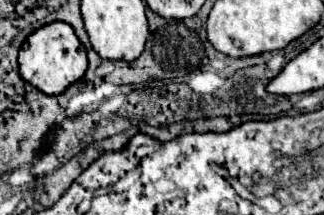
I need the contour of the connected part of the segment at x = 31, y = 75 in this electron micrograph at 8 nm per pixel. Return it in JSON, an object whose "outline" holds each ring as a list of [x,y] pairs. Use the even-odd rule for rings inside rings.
{"outline":[[[51,22],[35,30],[27,44],[19,50],[19,74],[45,94],[61,94],[69,84],[77,82],[87,70],[85,46],[79,42],[75,30],[67,22]]]}

